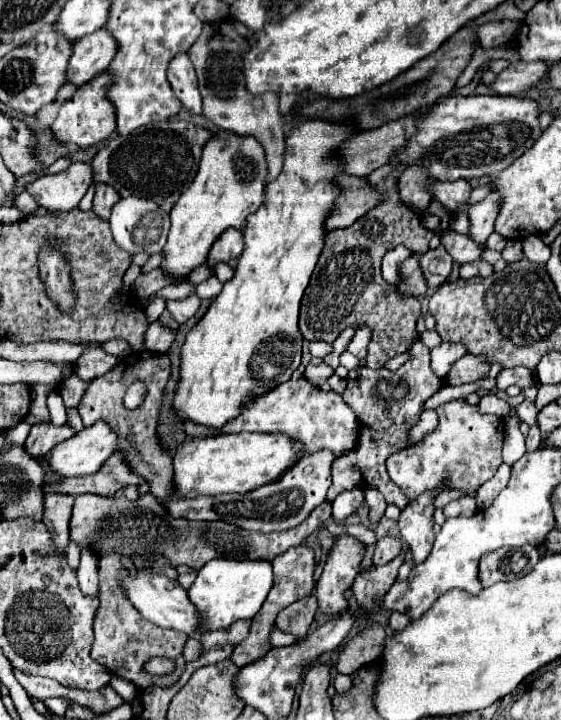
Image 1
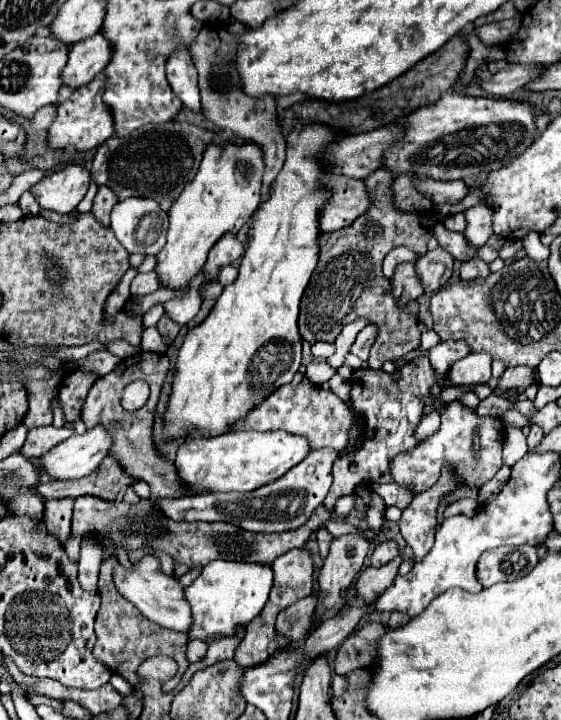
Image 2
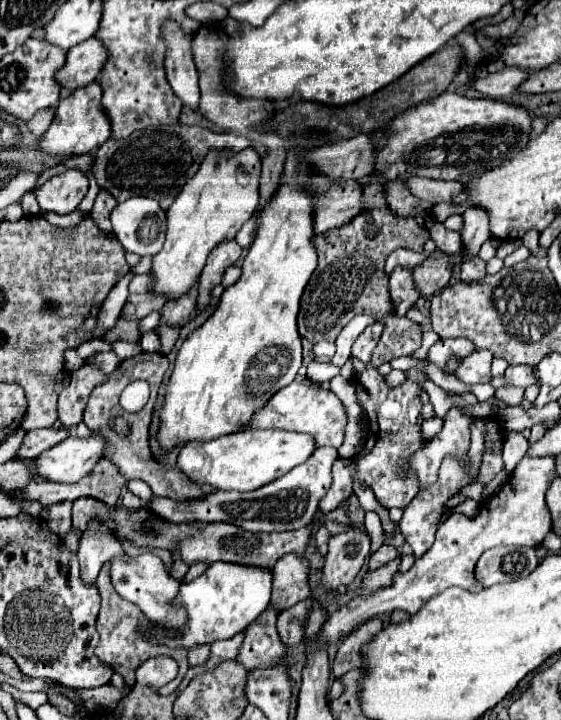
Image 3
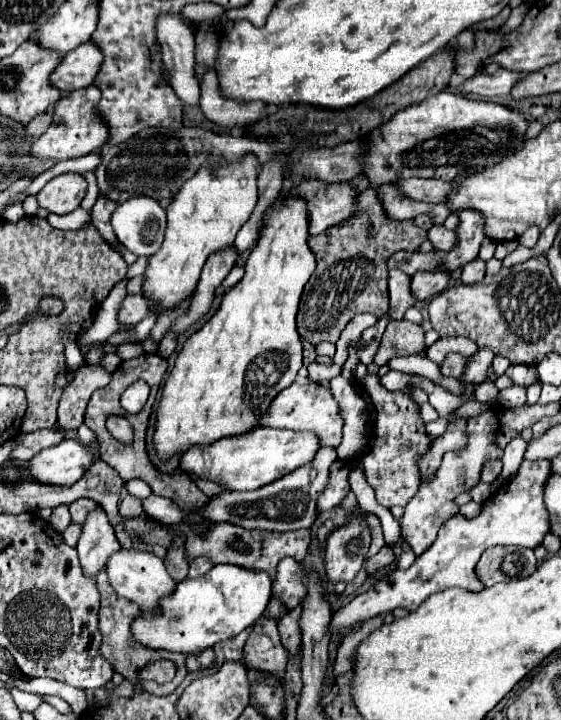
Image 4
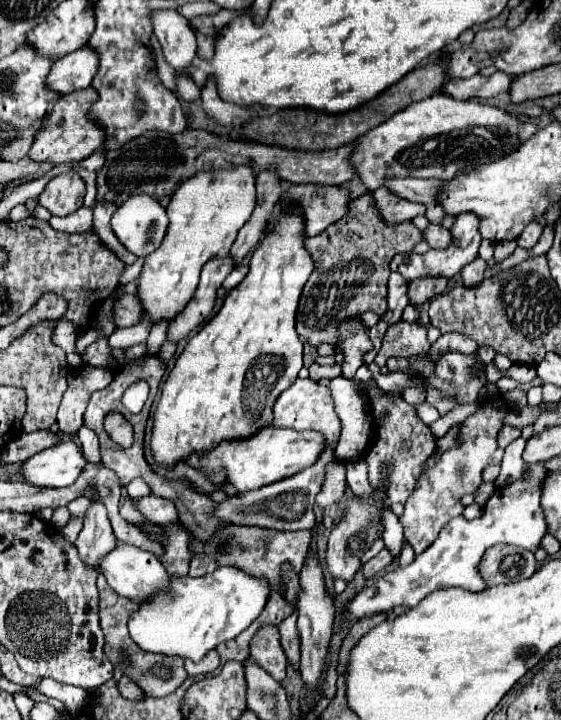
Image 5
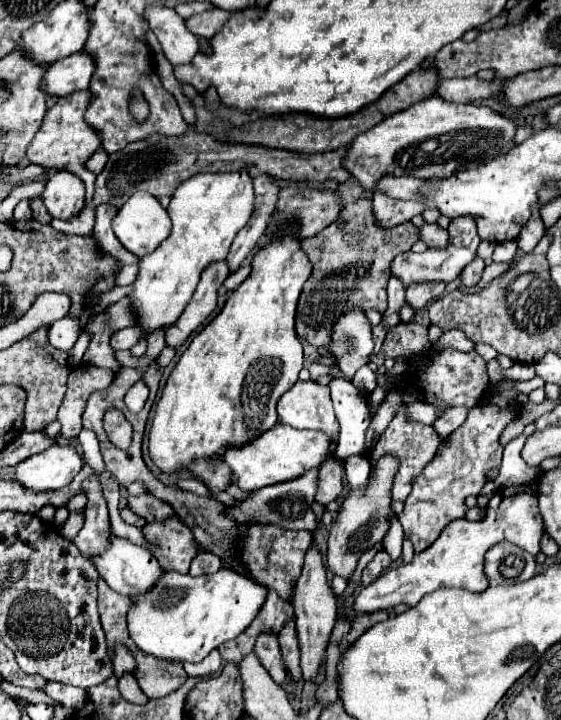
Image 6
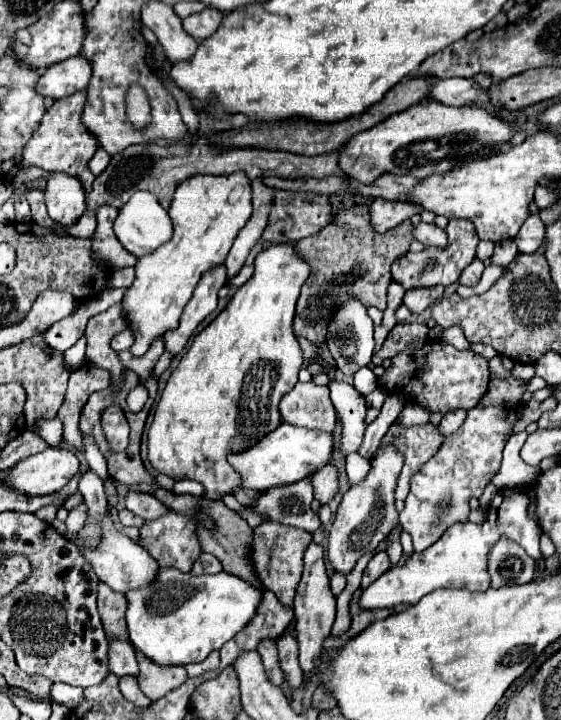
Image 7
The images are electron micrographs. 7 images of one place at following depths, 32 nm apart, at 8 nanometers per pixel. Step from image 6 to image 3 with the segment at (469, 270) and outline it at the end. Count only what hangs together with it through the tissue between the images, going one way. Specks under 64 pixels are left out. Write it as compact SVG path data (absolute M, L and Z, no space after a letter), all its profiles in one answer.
M478 256L462 262L462 274L460 274L460 278L462 278L464 282L482 280L486 274L488 274L488 272L486 272L486 262L480 260Z

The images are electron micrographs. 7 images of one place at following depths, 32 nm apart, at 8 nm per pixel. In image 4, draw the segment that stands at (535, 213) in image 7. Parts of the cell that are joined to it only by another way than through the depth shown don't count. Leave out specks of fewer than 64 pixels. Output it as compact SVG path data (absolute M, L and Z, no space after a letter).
M532 226L532 228L528 228L528 230L518 238L518 242L520 242L522 246L526 246L526 248L534 248L536 242L538 242L538 236L540 236L540 228Z

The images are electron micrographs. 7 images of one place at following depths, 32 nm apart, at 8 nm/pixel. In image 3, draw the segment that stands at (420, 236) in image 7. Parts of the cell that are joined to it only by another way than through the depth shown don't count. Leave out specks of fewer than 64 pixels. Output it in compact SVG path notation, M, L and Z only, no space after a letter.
M436 222L430 230L432 240L436 242L436 246L448 254L460 254L462 252L462 238L460 232L450 232L444 228L444 224Z

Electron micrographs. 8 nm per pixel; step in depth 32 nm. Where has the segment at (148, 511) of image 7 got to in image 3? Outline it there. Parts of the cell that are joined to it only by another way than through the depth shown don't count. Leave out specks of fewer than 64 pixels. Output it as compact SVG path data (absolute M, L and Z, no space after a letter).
M316 448L314 454L284 474L282 478L252 490L252 492L212 492L204 498L194 498L194 502L174 502L170 498L150 498L148 508L170 522L230 522L248 532L284 532L298 530L312 522L312 516L326 496L332 482L332 462L338 458L334 448Z

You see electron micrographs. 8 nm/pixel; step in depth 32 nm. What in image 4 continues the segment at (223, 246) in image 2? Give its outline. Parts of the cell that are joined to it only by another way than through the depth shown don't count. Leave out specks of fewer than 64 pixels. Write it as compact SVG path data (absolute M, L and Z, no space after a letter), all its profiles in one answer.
M228 246L226 250L218 250L218 254L210 254L210 258L206 260L206 266L202 270L200 282L196 288L196 296L192 298L192 306L190 306L188 314L180 316L172 324L172 330L176 334L186 332L200 316L204 316L210 310L212 300L214 300L214 290L222 284L222 280L226 278L230 268L238 262L238 258L240 258L240 254L232 246Z

